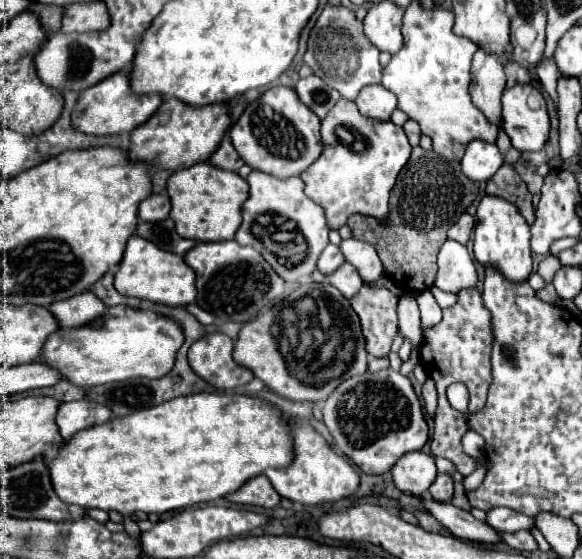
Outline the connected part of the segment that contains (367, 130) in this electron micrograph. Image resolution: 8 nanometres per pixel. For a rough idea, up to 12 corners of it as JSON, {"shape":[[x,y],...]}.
{"shape":[[341,98],[321,122],[305,194],[339,230],[387,216],[405,130]]}

